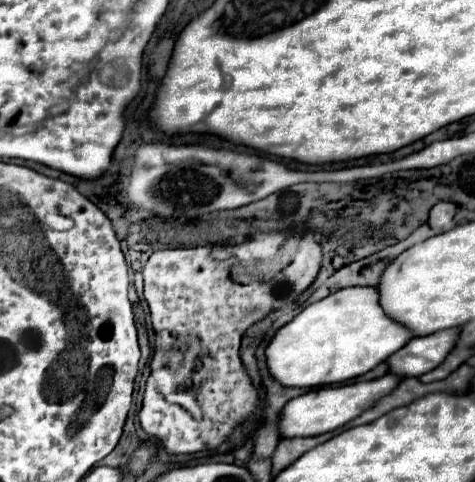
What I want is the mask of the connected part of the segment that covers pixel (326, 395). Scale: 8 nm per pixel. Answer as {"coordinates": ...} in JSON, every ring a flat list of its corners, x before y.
{"coordinates":[[387,373,379,379,359,381,359,383,353,383,353,385,311,389,309,393,291,399,291,403,283,409,281,423,279,423,281,435,285,439,289,439,289,437,307,437,307,435,319,435,319,433,327,433,327,431,333,431,337,427,343,427,351,419,359,417,363,411,371,409,377,401,387,397,399,383,401,383,399,375]]}

